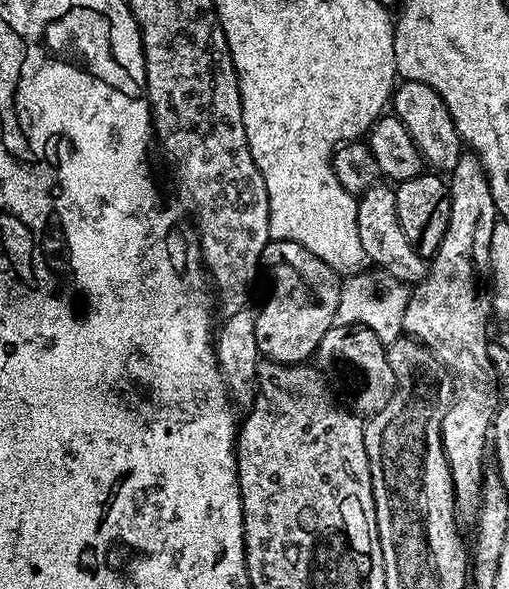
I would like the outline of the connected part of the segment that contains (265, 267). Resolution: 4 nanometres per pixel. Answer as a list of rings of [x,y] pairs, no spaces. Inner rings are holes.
[[[270,240],[260,265],[262,305],[257,305],[256,346],[265,359],[277,364],[301,364],[317,353],[320,338],[332,327],[332,308],[322,293],[324,266],[300,242]]]

